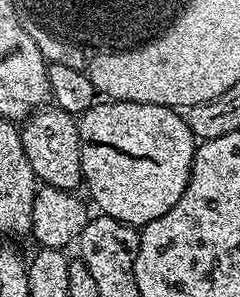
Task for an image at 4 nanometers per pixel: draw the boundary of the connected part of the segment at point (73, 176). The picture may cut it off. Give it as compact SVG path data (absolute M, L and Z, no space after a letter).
M45 107L27 118L20 130L23 150L39 182L68 192L77 190L83 184L80 125L73 114L55 107Z

